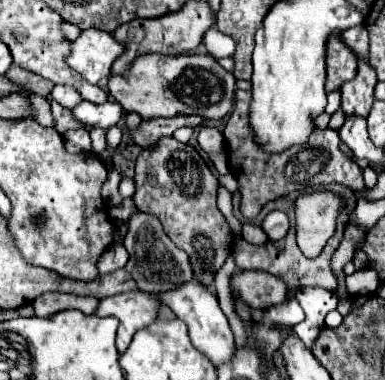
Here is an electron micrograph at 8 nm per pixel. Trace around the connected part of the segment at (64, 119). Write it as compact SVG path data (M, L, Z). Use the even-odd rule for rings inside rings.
M51 101L51 111L53 111L53 117L55 117L55 123L57 123L57 131L59 133L65 133L67 129L81 127L77 123L77 119L73 119L73 111L61 107L57 101Z

